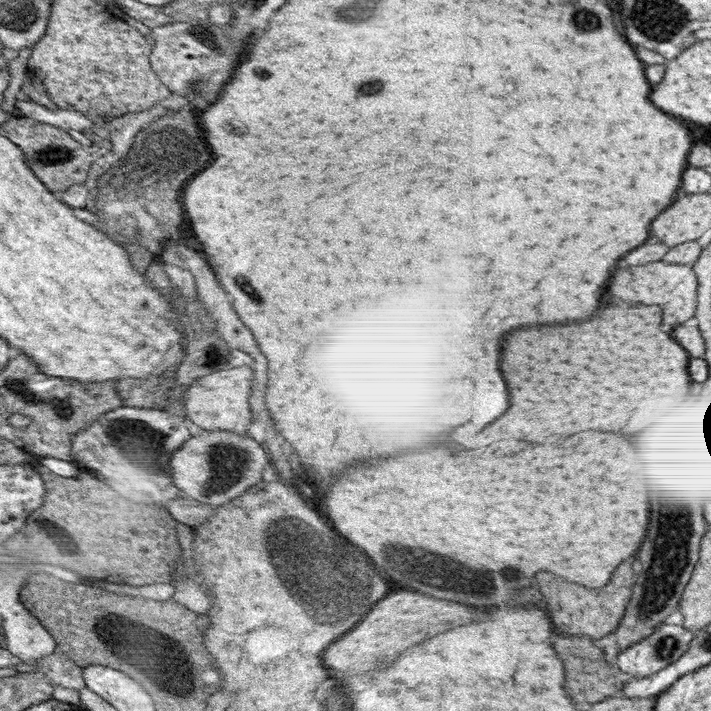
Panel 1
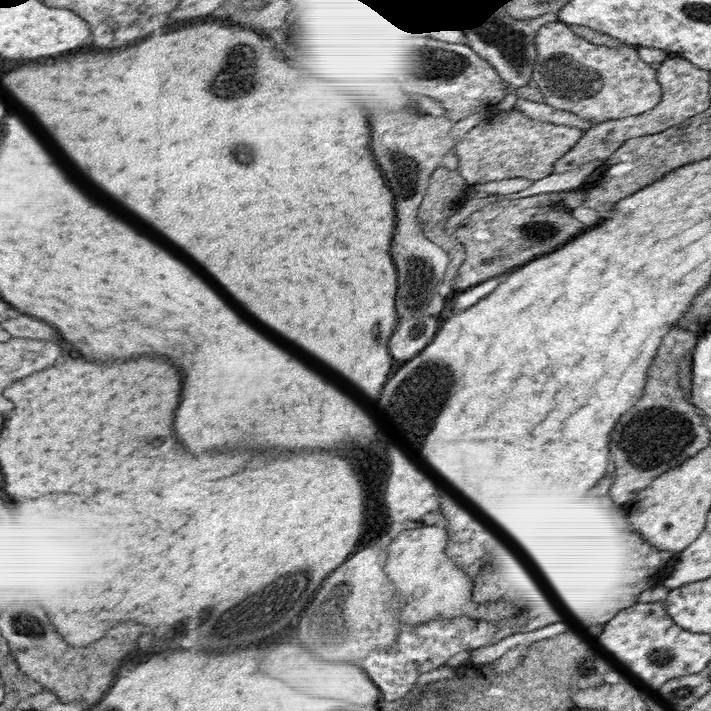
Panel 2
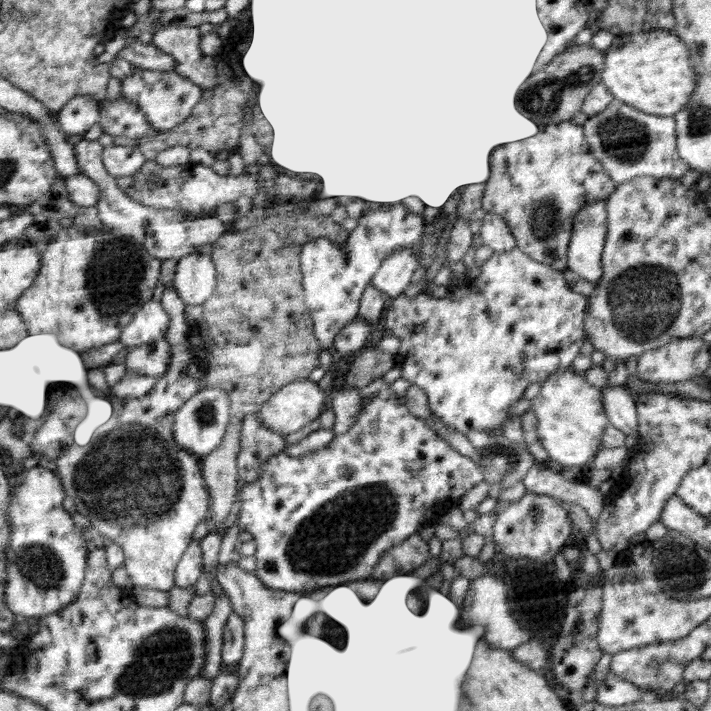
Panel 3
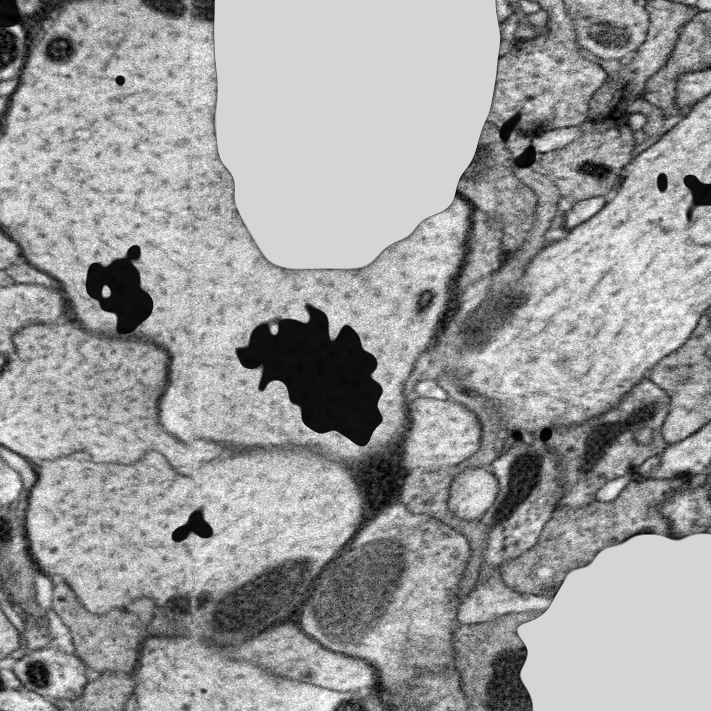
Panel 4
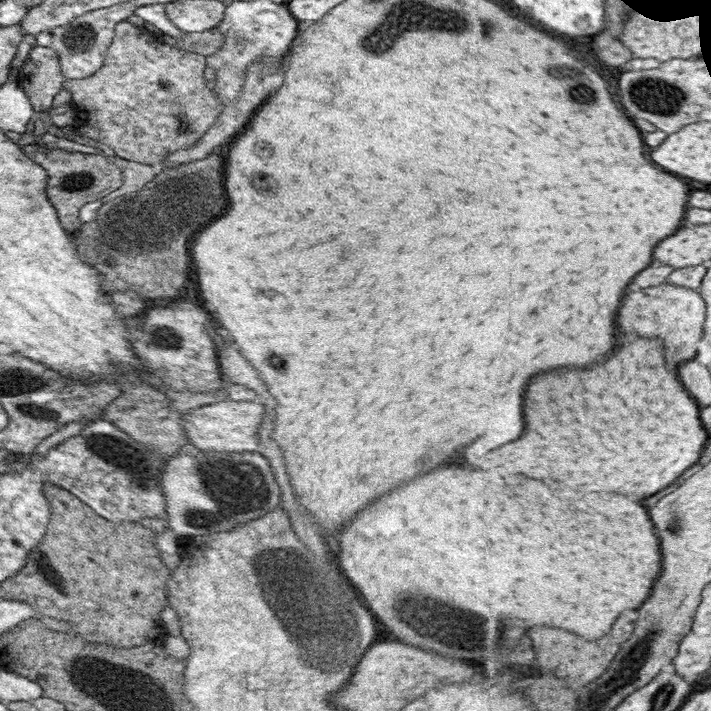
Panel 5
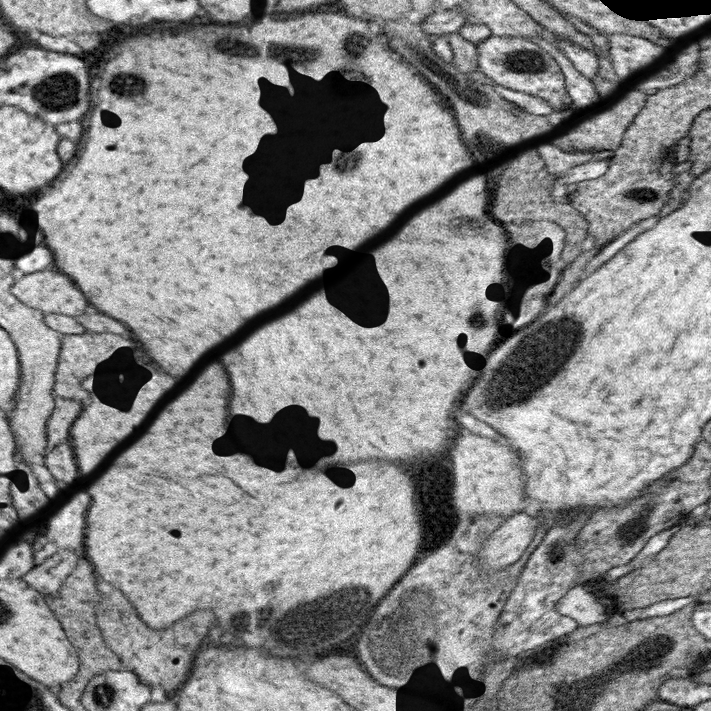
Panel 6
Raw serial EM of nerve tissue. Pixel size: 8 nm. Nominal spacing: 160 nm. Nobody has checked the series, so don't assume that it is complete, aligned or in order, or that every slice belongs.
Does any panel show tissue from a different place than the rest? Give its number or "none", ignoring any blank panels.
3

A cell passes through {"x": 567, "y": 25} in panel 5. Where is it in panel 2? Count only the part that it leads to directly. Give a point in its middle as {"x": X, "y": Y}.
{"x": 19, "y": 30}

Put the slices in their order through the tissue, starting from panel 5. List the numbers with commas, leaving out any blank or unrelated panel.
5, 1, 4, 6, 2

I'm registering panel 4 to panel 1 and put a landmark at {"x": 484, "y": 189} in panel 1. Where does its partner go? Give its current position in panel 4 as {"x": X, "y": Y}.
{"x": 179, "y": 227}

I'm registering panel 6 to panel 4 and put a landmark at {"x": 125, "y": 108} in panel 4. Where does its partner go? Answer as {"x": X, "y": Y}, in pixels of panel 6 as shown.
{"x": 195, "y": 158}

